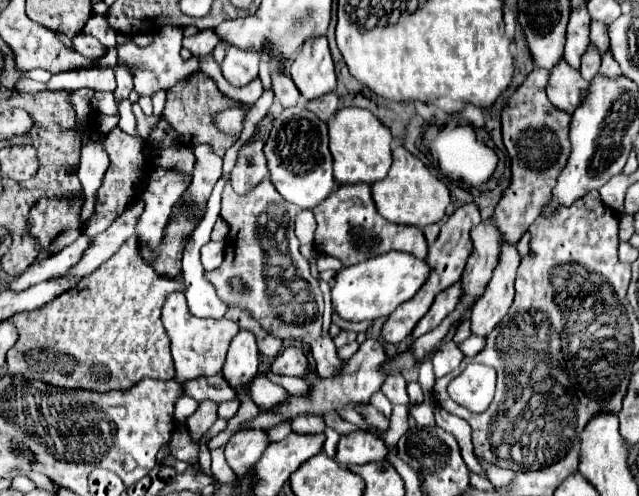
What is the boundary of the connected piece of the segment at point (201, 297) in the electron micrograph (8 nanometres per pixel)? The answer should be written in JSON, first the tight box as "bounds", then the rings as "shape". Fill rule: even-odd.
{"bounds":[182,175,229,318],"shape":[[[223,175],[217,181],[212,190],[212,196],[210,196],[210,200],[208,200],[208,210],[206,210],[206,214],[204,214],[204,220],[196,226],[196,230],[192,232],[192,236],[190,236],[190,240],[188,240],[186,248],[184,248],[182,272],[184,272],[184,284],[186,284],[185,296],[188,308],[190,308],[192,314],[196,314],[198,318],[224,318],[224,314],[226,314],[226,310],[228,310],[228,308],[224,308],[224,302],[216,296],[216,292],[212,290],[212,284],[204,278],[204,268],[202,268],[202,264],[200,264],[200,248],[210,240],[212,226],[214,226],[214,222],[216,222],[218,216],[220,216],[220,200],[222,200],[222,192],[228,181],[229,177]]]}

